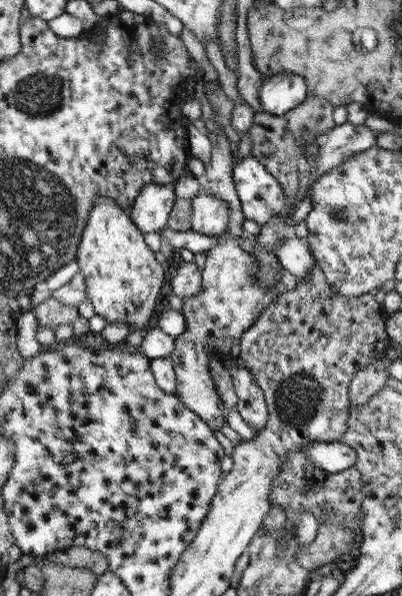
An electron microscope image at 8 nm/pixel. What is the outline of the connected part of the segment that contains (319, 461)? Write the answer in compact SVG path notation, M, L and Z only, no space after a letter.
M342 441L316 442L303 450L318 468L336 474L352 468L357 463L357 452Z

